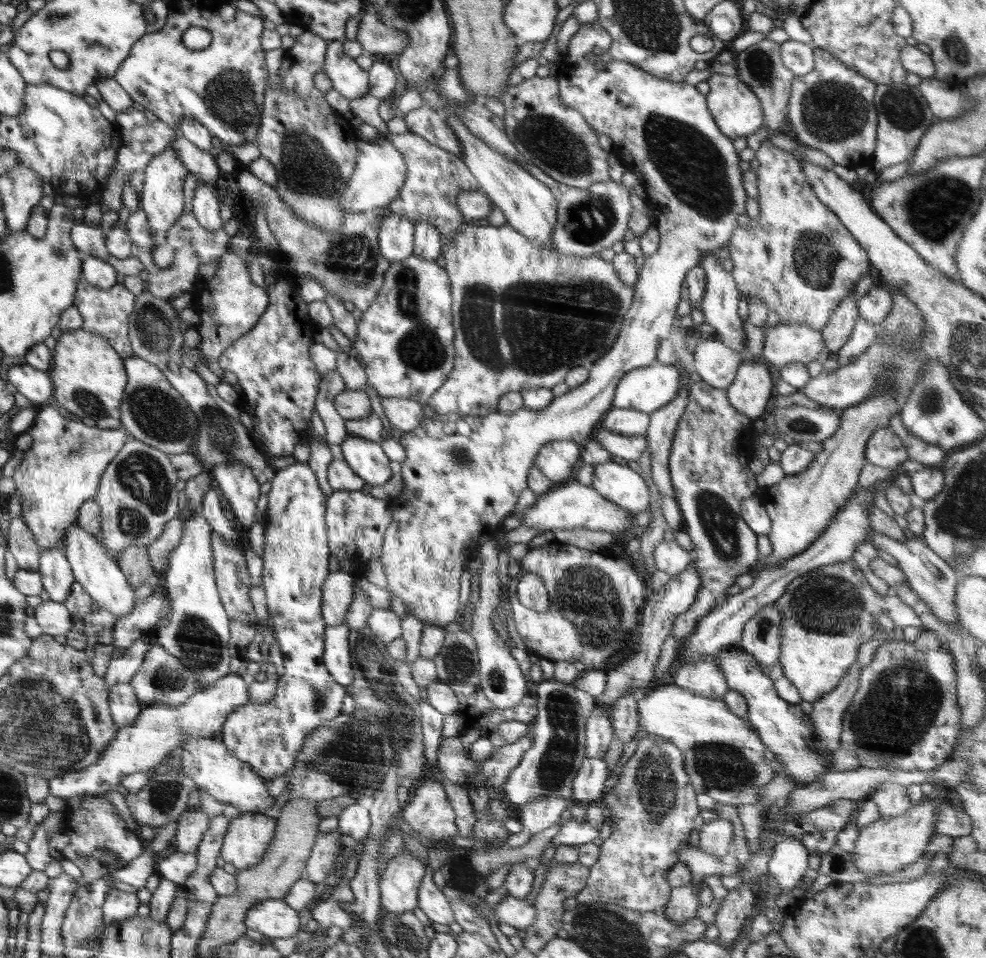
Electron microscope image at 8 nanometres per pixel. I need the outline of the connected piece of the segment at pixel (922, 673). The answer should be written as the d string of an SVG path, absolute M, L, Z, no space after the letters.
M924 630L916 640L890 640L880 645L872 662L863 667L859 688L842 719L841 745L860 759L860 767L928 771L942 766L960 737L961 708L957 703L955 658L940 637Z

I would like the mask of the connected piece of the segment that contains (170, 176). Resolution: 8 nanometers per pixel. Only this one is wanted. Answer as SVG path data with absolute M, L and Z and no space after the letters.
M167 149L154 156L145 168L145 179L141 195L139 196L139 209L146 216L146 224L151 228L151 250L159 244L166 243L168 230L174 226L174 222L182 216L184 210L183 186L184 178L188 176L188 169L184 163L176 156L176 152Z

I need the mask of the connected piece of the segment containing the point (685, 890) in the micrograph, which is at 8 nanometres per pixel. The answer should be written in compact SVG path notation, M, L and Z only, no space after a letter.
M694 886L672 887L670 900L666 903L664 916L673 923L683 925L691 918L696 917L696 910L700 904L699 892L694 890Z

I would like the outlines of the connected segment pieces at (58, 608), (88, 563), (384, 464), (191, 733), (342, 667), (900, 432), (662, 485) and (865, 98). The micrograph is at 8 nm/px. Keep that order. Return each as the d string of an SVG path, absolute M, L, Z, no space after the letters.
M43 602L40 606L35 608L35 620L36 623L42 629L42 633L52 636L54 638L58 638L60 635L66 637L70 630L73 628L73 617L70 615L70 612L66 609L66 605L60 602Z
M78 522L78 525L74 525L66 534L66 542L62 550L73 570L74 579L84 588L92 601L100 610L106 610L120 620L133 613L134 605L137 604L135 590L125 579L116 560L109 555L106 548L102 548L103 544L100 544L100 540L94 536L95 533L85 531Z
M347 435L341 443L341 451L346 464L371 486L380 486L390 480L390 460L380 443Z
M231 672L218 680L214 686L192 695L182 706L151 704L146 710L142 710L141 716L132 725L118 732L96 764L50 779L50 794L68 799L80 795L102 795L118 788L127 774L157 767L172 750L182 746L189 738L208 738L215 732L220 732L226 717L238 707L246 706L250 702L248 692L247 677Z
M344 624L327 627L325 632L323 661L326 670L340 686L352 683L352 665L349 653L349 629Z
M899 413L891 418L889 426L900 437L903 447L908 452L907 458L910 460L916 460L924 465L938 466L949 453L935 444L930 444L910 434L904 428Z
M676 363L675 366L679 370L678 392L668 404L649 413L649 427L646 432L651 460L651 478L657 488L655 494L661 492L668 499L675 498L669 473L669 454L678 421L688 402L689 392L687 386L689 380L691 380L682 365Z
M814 47L814 71L795 77L791 85L790 99L786 107L789 131L793 138L804 146L822 151L835 164L848 166L854 170L858 166L871 166L871 158L875 152L877 138L877 111L874 107L876 83L858 74L851 67L830 54L826 49Z

